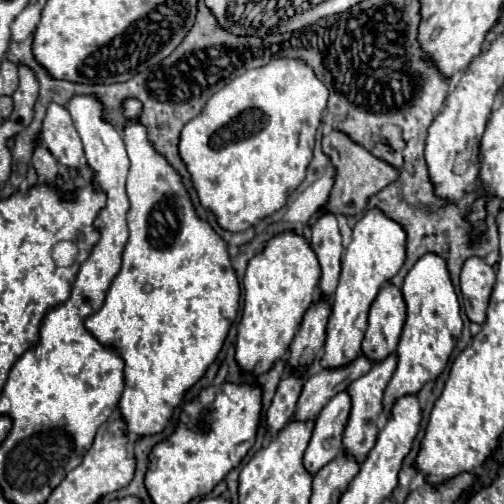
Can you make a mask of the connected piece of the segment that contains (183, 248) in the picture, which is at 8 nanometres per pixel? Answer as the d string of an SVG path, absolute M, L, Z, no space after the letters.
M130 122L124 128L124 142L130 158L130 172L126 180L126 192L130 198L130 236L122 252L122 268L106 294L104 306L86 318L86 330L100 344L116 350L116 354L124 360L126 388L118 400L118 412L126 424L126 432L142 438L160 434L168 426L174 408L182 402L184 394L216 360L224 338L228 336L230 324L236 320L240 286L230 264L226 242L208 222L196 216L178 172L154 150L146 128L138 122Z

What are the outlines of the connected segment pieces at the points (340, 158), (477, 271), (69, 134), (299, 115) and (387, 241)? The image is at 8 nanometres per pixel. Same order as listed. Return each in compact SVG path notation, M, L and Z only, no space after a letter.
M332 130L328 136L322 138L322 152L330 158L330 164L334 166L336 174L334 174L334 186L330 192L330 198L326 202L326 206L322 210L318 210L308 226L312 226L324 212L332 212L336 216L356 216L366 208L366 202L372 194L380 192L382 188L386 188L390 182L396 180L398 172L394 166L390 166L384 160L378 160L376 156L372 156L366 148L354 144L346 134Z
M472 256L460 272L460 292L464 298L464 312L470 322L484 324L486 308L496 282L496 272L482 258Z
M54 102L48 106L48 114L42 124L42 142L58 160L58 164L68 168L70 172L76 172L82 166L82 142L64 106Z
M278 58L266 66L248 70L220 88L206 102L204 110L182 128L178 152L190 172L200 204L216 216L220 228L228 232L244 232L258 220L278 212L288 202L288 196L302 184L312 160L314 136L326 110L326 102L328 88L316 78L310 66L300 60Z
M368 210L364 218L354 226L352 242L346 248L342 260L342 274L336 294L332 298L332 312L326 326L322 368L338 368L338 364L350 364L360 352L360 344L368 324L368 308L376 298L380 286L388 282L404 264L406 256L406 232L402 226L386 218L380 210Z

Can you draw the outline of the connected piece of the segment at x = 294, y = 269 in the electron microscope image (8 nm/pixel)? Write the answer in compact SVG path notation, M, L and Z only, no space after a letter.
M284 232L272 238L264 252L248 262L244 274L244 312L236 340L236 362L244 372L260 376L284 356L300 328L304 312L314 302L318 280L320 264L310 244L294 232Z

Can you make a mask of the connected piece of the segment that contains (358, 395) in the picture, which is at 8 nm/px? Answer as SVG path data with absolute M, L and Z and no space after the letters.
M388 356L386 360L374 364L374 368L370 368L370 372L366 376L360 376L358 380L354 380L354 384L350 384L350 388L346 388L346 392L352 398L352 410L350 410L350 418L344 430L344 452L350 452L350 456L354 456L358 462L366 460L368 452L374 448L376 444L376 436L378 436L378 418L382 414L382 396L386 390L386 384L390 382L392 374L396 370L396 358Z

